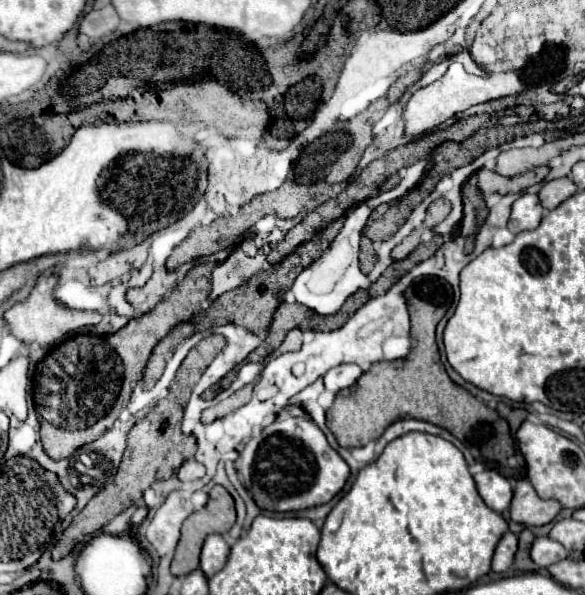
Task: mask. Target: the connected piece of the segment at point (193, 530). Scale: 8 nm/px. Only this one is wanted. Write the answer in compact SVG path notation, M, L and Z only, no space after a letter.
M215 485L209 493L209 503L201 511L197 511L191 517L185 519L183 529L181 529L181 539L179 539L179 545L177 545L173 563L171 563L171 573L179 577L179 575L189 575L191 571L195 571L199 567L199 553L201 553L205 537L213 535L213 533L223 535L233 525L235 525L235 501L233 501L233 497L229 495L229 491L225 487Z

